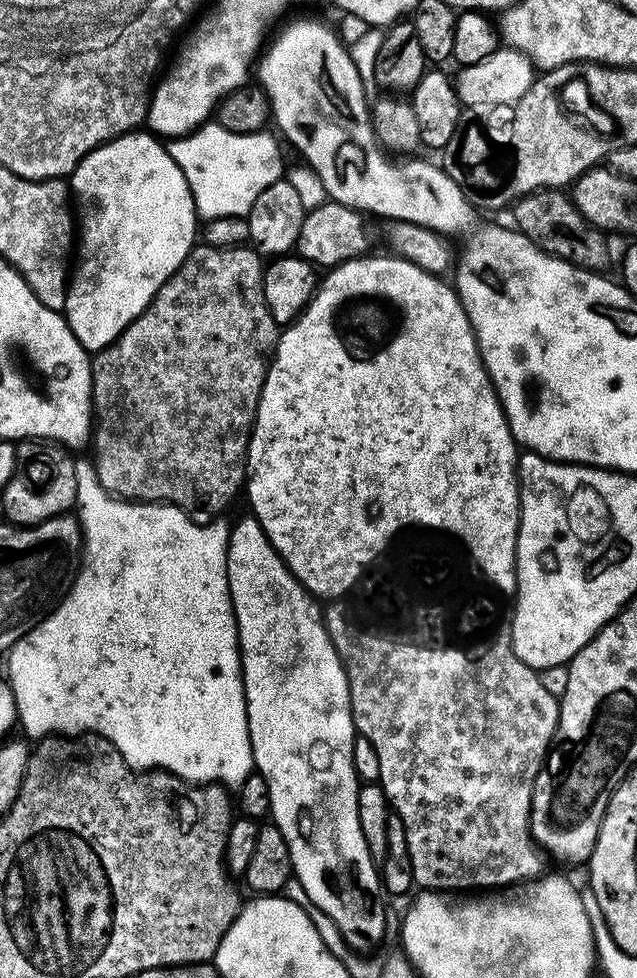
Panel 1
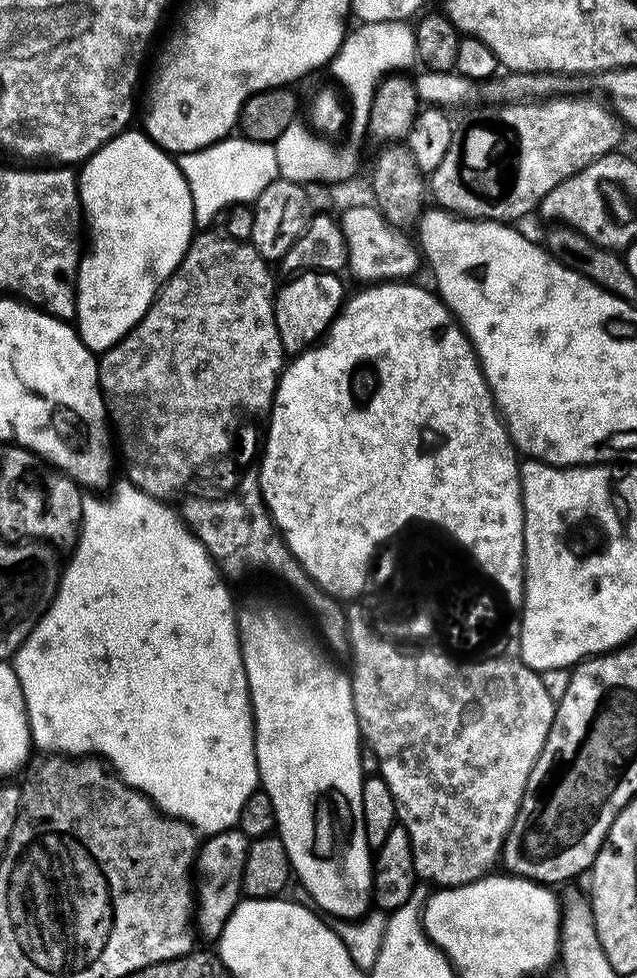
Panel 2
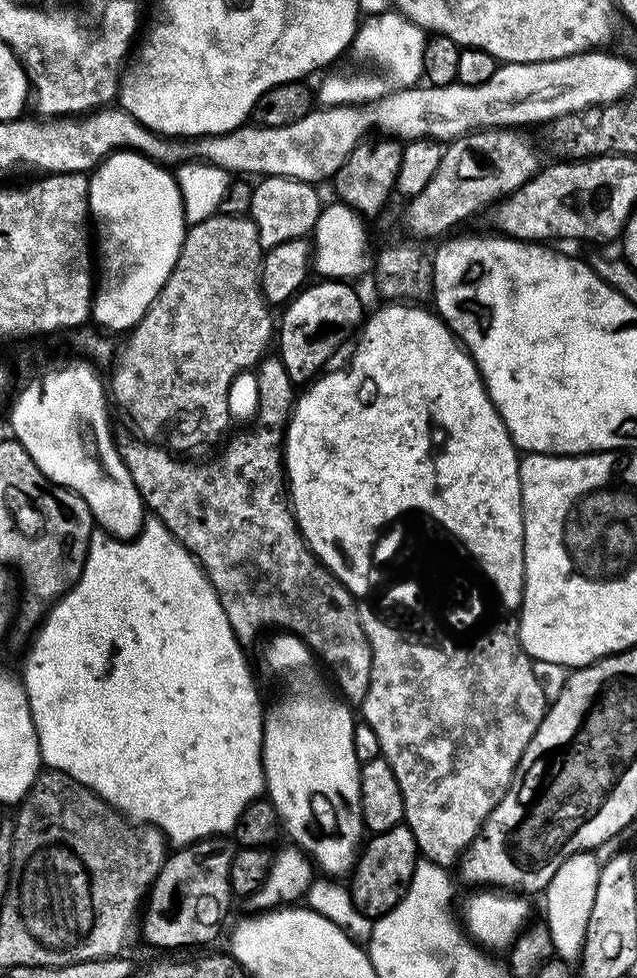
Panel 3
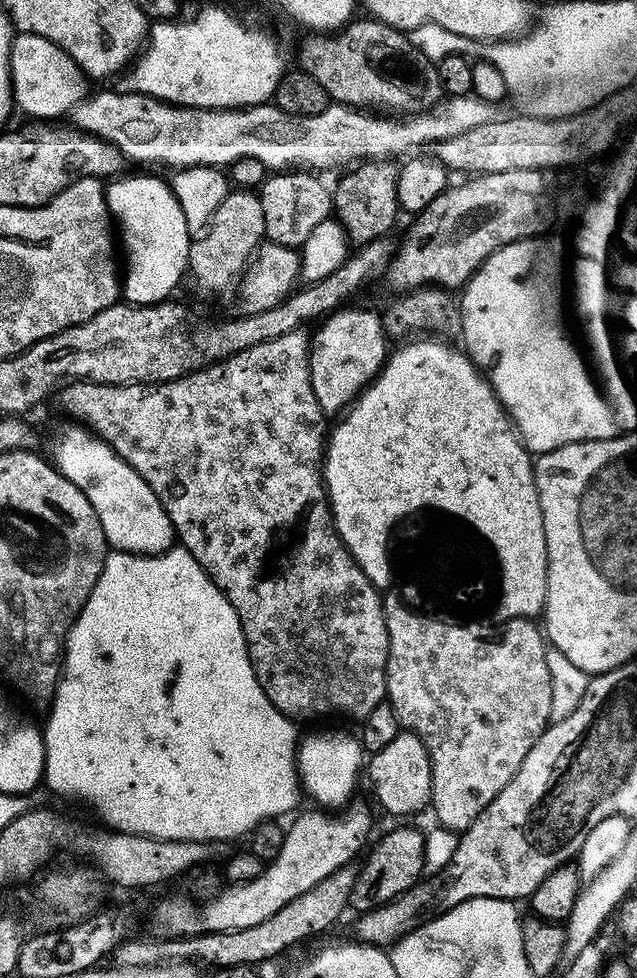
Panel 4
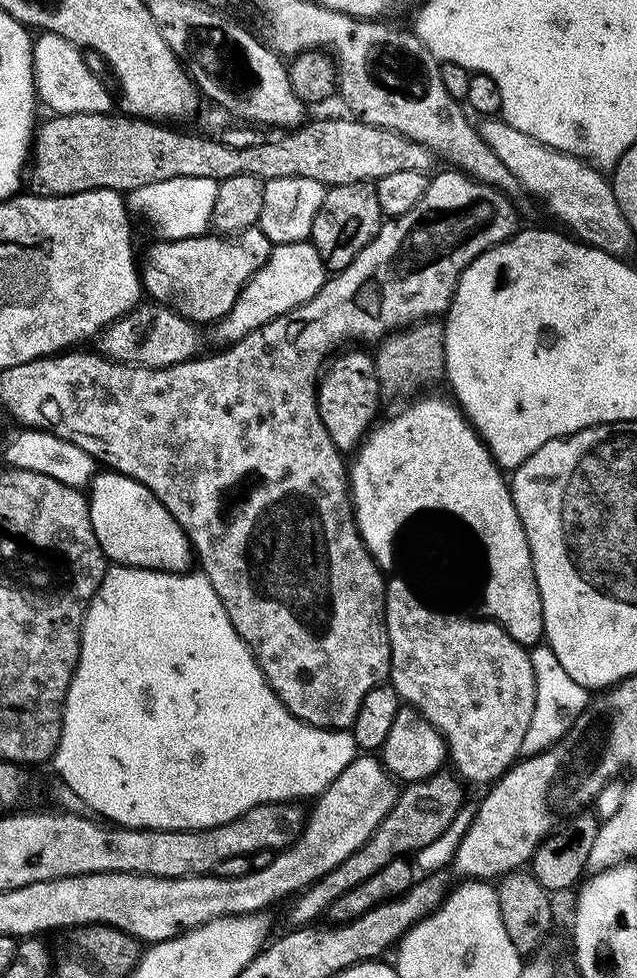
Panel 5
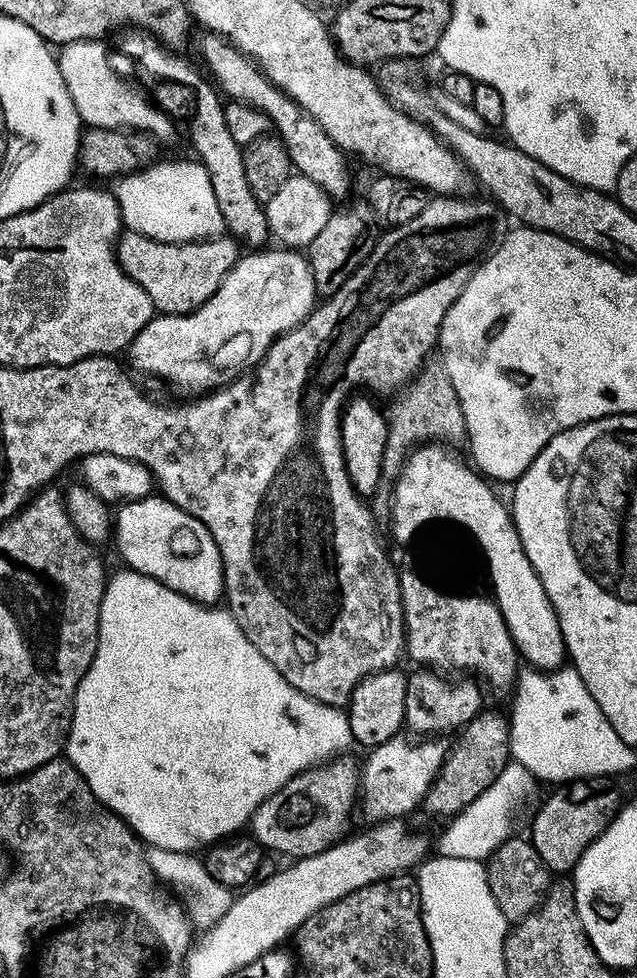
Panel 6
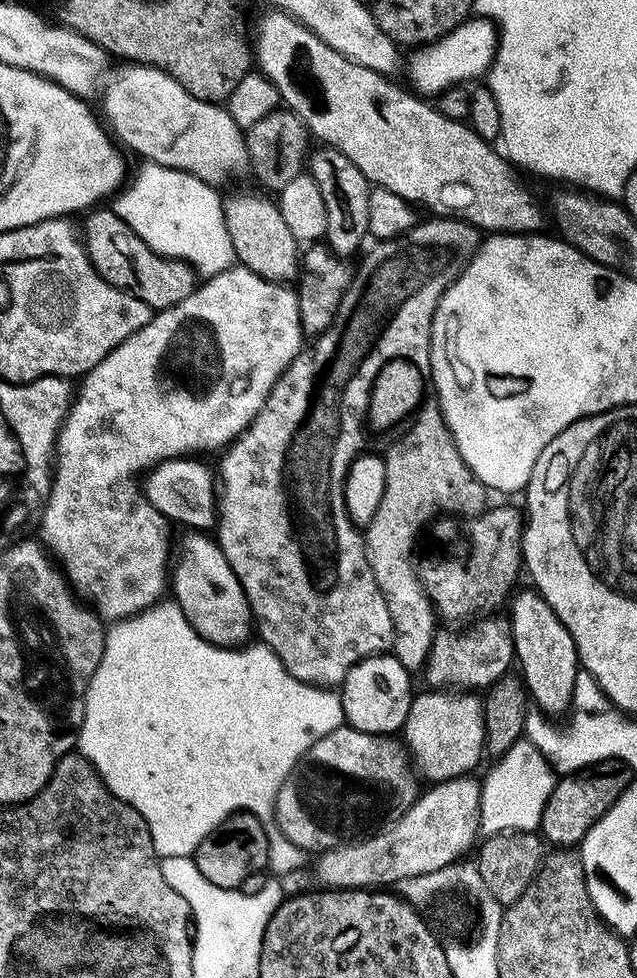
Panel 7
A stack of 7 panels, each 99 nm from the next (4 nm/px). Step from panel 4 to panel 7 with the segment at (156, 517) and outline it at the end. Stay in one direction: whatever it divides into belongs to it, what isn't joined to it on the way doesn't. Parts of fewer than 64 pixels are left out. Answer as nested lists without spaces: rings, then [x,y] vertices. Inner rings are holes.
[[[189,531],[189,536],[180,544],[180,557],[175,557],[174,567],[170,572],[170,592],[173,592],[174,603],[184,612],[184,617],[194,626],[194,630],[202,638],[221,648],[234,648],[249,643],[254,632],[252,611],[248,605],[246,594],[242,590],[242,582],[238,582],[238,574],[230,570],[230,562],[226,562],[226,554],[222,554],[219,543],[203,531]]]

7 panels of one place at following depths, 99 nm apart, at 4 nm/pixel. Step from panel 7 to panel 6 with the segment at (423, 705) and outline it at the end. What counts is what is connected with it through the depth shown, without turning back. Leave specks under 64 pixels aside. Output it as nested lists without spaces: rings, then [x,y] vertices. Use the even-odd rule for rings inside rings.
[[[403,735],[382,742],[367,753],[358,772],[358,804],[364,807],[368,822],[399,820],[407,812],[419,809],[428,793],[428,787],[436,781],[440,767],[444,765],[446,748],[436,738],[420,738],[411,744]]]

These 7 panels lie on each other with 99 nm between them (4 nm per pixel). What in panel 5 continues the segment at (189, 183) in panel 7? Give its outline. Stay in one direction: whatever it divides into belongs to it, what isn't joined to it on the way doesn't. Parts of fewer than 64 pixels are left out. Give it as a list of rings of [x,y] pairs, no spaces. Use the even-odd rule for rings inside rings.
[[[170,178],[166,182],[154,182],[130,193],[130,204],[144,216],[152,219],[152,224],[165,240],[181,240],[191,236],[202,236],[209,231],[217,181],[210,178]]]

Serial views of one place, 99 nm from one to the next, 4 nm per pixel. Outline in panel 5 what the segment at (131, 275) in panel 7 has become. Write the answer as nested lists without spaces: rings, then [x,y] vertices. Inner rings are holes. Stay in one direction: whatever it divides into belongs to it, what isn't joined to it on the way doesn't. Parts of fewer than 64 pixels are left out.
[[[259,226],[244,228],[235,234],[205,234],[191,236],[181,240],[161,239],[148,252],[148,257],[142,260],[142,288],[148,292],[157,304],[165,304],[170,310],[174,310],[180,316],[191,320],[197,326],[215,325],[234,306],[238,294],[246,286],[249,278],[258,271],[266,262],[266,258],[272,252],[274,245],[262,234]]]

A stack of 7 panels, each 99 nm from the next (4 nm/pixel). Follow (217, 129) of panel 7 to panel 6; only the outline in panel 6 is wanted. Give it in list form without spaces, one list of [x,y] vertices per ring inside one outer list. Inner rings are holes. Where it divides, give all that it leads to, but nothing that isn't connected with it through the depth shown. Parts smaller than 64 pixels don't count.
[[[79,40],[63,45],[58,52],[60,73],[81,121],[88,128],[119,128],[143,132],[157,142],[170,139],[176,132],[171,118],[162,109],[155,108],[134,85],[127,84],[108,65],[108,52],[102,45],[100,40]]]

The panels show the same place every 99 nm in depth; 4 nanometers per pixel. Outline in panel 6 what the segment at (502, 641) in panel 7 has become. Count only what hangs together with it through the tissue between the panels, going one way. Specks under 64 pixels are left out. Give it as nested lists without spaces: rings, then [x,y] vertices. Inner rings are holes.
[[[416,670],[416,673],[408,676],[404,728],[407,731],[417,732],[415,734],[417,737],[436,738],[441,735],[439,732],[455,733],[482,711],[479,683],[464,678],[461,679],[464,680],[461,684],[444,684],[443,679],[445,680],[443,675],[432,670]]]

